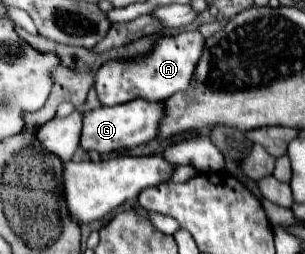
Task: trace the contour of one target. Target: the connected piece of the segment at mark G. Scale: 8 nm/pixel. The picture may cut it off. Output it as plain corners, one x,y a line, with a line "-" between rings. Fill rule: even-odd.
136,99
136,101
114,105
114,107
98,107
92,111
84,111
80,147
84,151
98,151
100,155
108,155
112,151
132,149
136,145
148,143
156,137
160,111
162,111
162,103
148,103
144,99

